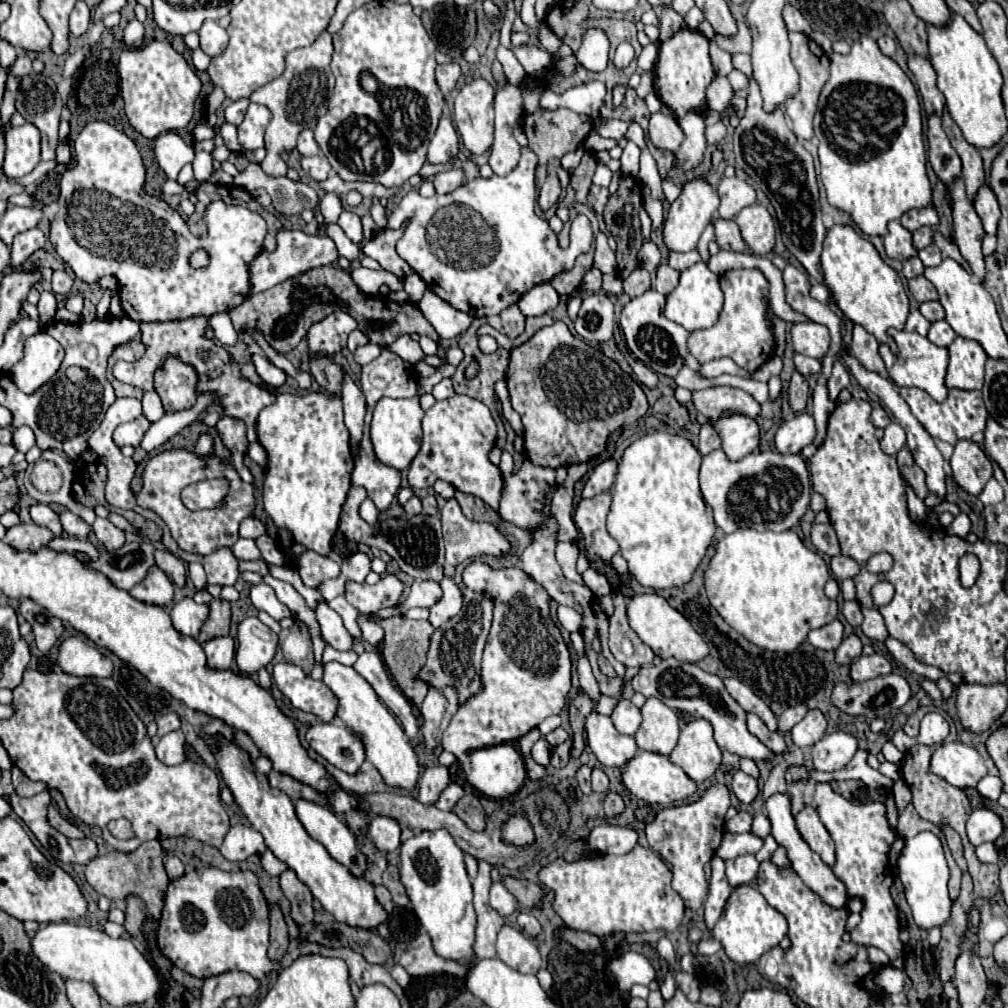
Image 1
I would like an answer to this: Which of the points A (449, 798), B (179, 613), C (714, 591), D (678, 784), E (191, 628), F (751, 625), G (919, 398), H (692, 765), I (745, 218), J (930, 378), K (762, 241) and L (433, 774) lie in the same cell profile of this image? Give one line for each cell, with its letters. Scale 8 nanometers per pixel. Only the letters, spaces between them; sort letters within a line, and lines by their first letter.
A
B E
C F
D
G
H
I K
J
L

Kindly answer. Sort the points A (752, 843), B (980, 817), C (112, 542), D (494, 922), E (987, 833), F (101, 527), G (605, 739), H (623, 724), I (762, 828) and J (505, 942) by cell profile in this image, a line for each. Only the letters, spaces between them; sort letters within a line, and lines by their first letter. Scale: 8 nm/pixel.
A
B E
C F
D
G
H
I
J

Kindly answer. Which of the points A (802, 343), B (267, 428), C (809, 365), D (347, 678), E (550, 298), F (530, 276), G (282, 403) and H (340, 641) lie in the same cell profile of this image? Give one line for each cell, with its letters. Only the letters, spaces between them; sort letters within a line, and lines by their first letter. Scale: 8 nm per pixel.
A
B G
C
D
E
F
H

